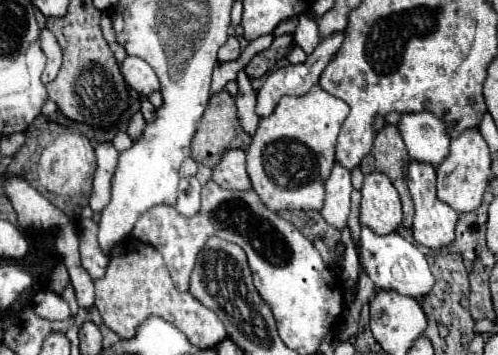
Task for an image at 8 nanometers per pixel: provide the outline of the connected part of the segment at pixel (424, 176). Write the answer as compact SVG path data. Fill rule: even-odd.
M409 161L407 183L409 183L413 203L415 203L415 219L413 219L413 237L415 237L415 241L425 245L425 247L431 247L431 249L439 249L439 247L449 245L455 239L457 213L447 203L443 203L435 193L435 167L431 163Z

